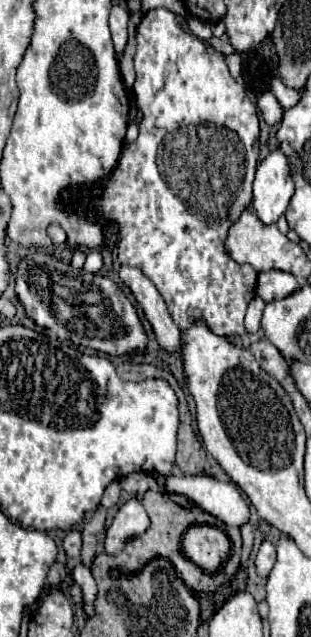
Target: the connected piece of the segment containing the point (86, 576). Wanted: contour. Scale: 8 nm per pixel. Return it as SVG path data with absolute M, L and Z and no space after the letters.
M77 564L73 570L71 570L71 576L73 576L73 580L81 586L81 590L83 590L83 594L85 594L85 612L87 612L87 616L91 616L93 614L93 600L95 600L95 580L93 580L93 576L91 576L91 572L89 572L89 568L85 566L85 564Z

